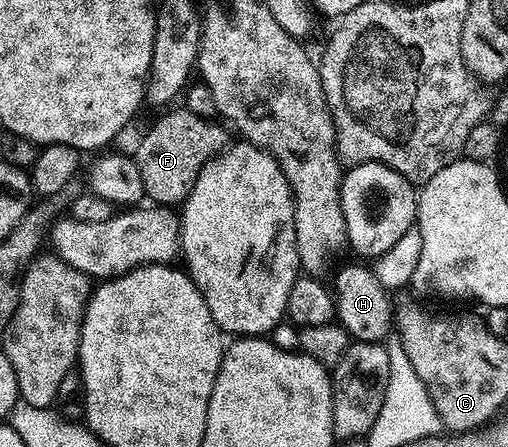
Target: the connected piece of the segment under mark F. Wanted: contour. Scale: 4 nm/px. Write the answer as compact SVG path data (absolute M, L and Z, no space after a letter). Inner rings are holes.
M186 110L168 112L161 114L166 116L159 117L146 130L145 137L138 142L135 151L139 174L143 174L145 195L157 206L177 206L184 202L203 166L216 160L231 143L231 137L225 133L226 125L216 124L216 119Z

